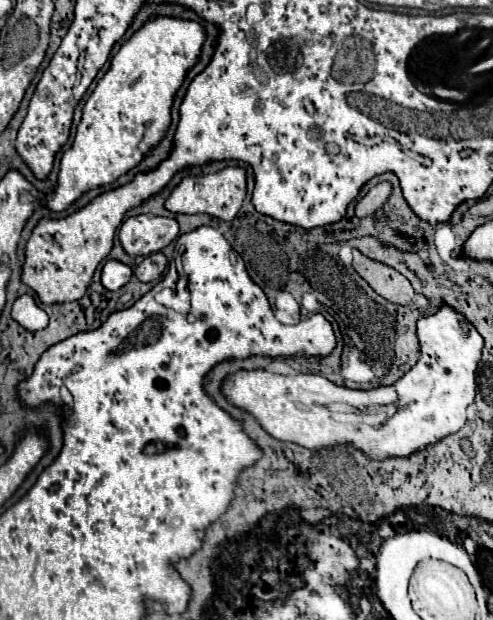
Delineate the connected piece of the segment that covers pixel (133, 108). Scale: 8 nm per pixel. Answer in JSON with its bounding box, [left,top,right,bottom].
[48,16,206,212]

